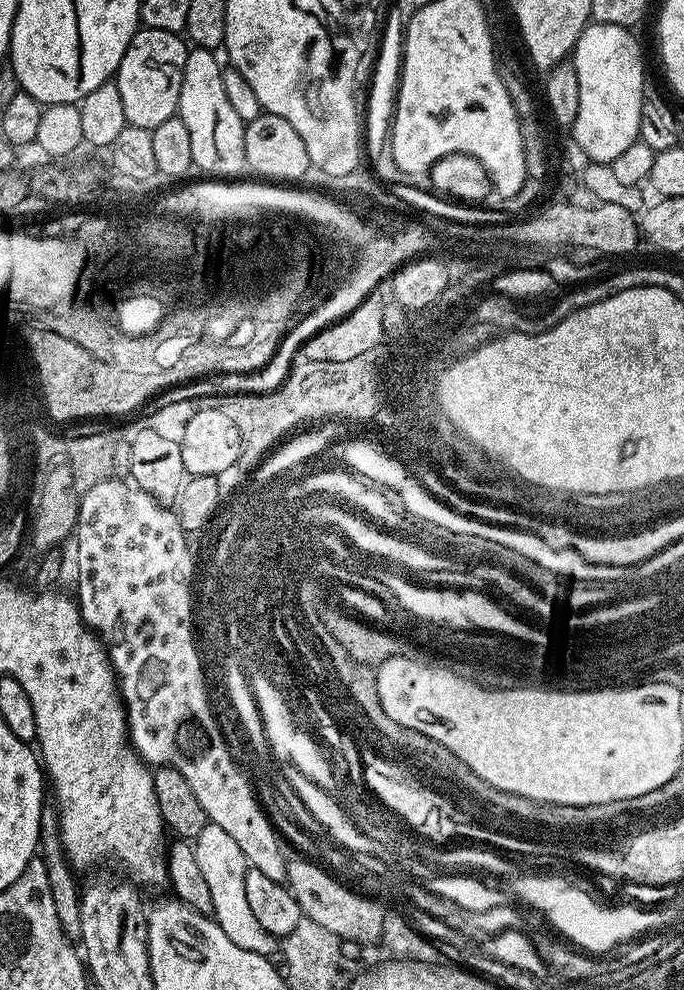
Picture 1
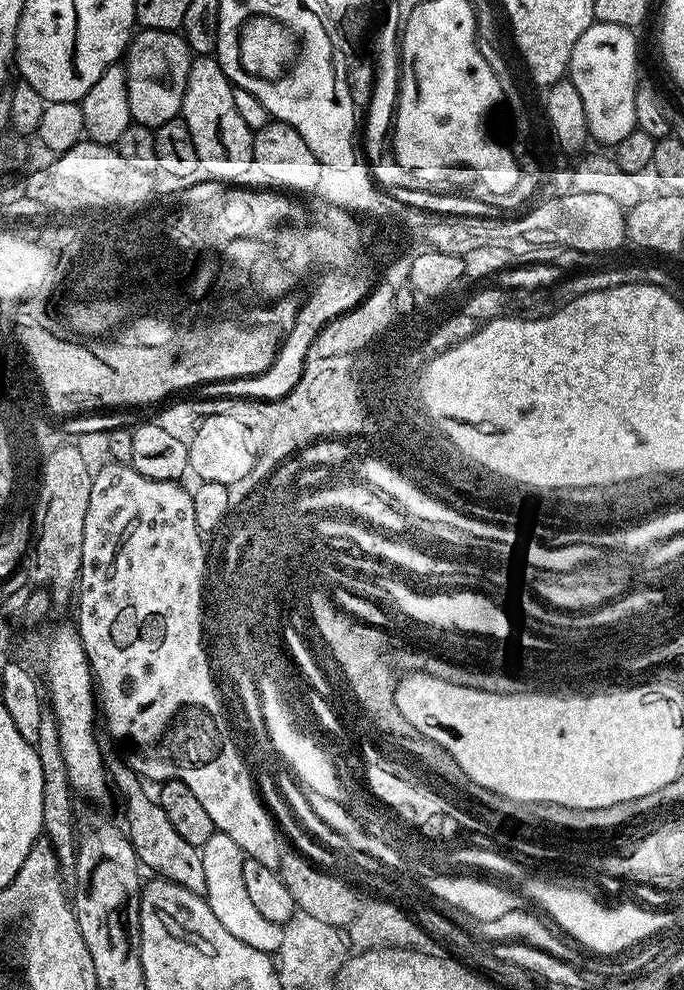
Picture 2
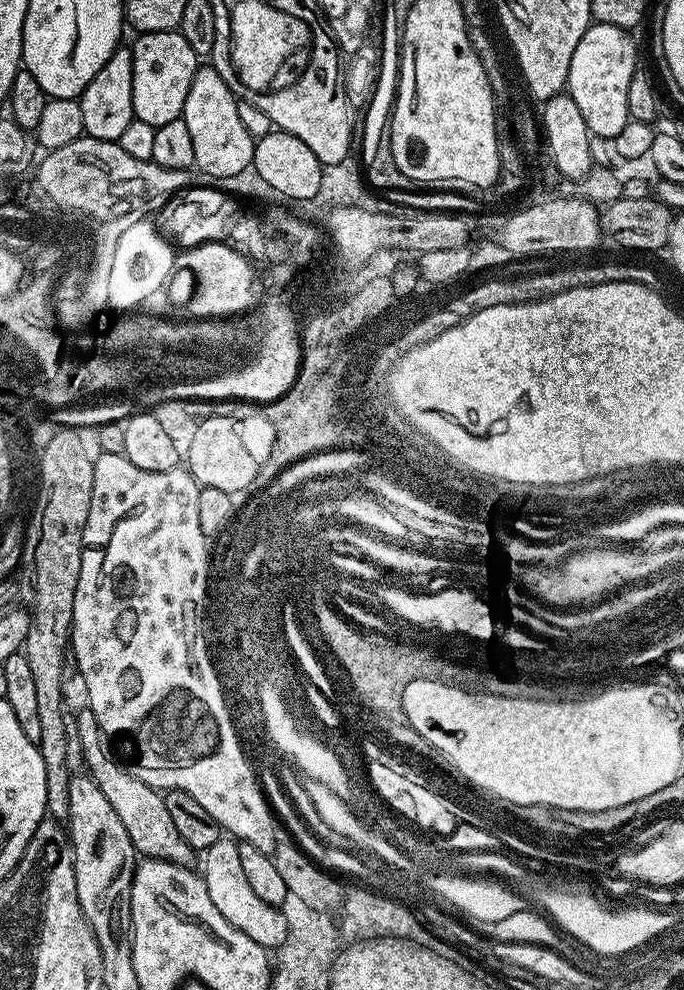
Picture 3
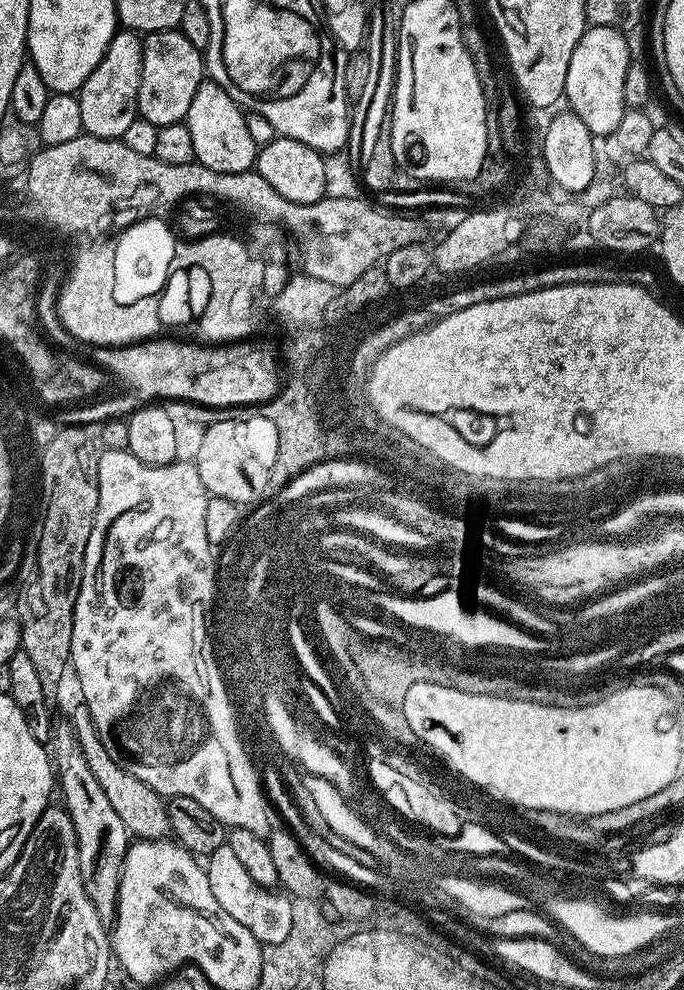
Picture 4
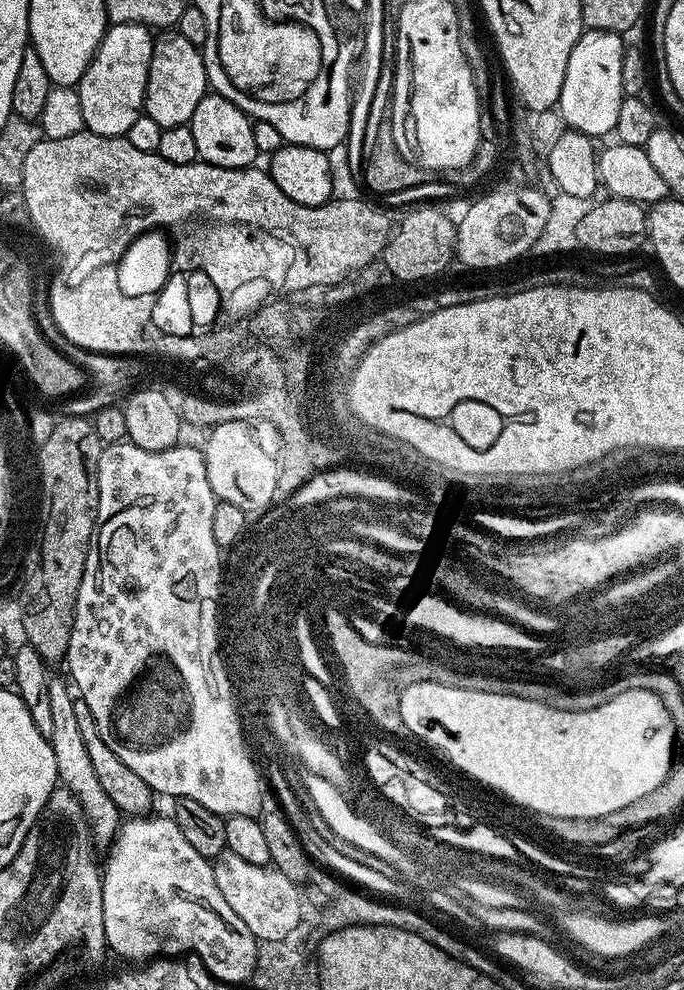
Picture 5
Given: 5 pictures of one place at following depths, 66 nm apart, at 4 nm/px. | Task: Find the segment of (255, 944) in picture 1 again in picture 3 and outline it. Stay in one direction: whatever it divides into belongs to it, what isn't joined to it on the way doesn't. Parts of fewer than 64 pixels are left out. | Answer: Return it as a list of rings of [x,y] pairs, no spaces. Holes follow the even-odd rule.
[[[222,838],[214,842],[214,846],[203,849],[204,872],[202,879],[206,890],[210,894],[210,902],[218,906],[218,914],[230,922],[246,938],[254,938],[263,948],[269,950],[279,949],[281,944],[286,942],[287,938],[287,918],[283,916],[279,907],[262,902],[258,894],[250,886],[246,879],[246,873],[242,871],[242,861],[238,859],[238,843],[232,838]]]

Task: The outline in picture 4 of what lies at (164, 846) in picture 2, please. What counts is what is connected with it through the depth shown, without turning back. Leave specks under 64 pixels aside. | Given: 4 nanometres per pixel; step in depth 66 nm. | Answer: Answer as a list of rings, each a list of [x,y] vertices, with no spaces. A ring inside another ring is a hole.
[[[85,723],[85,728],[81,727],[78,735],[82,750],[86,754],[86,762],[90,762],[90,771],[94,773],[94,779],[102,785],[110,806],[118,810],[118,818],[122,818],[122,826],[126,826],[128,833],[141,840],[165,839],[170,832],[165,797],[157,794],[150,786],[146,786],[142,778],[134,778],[134,774],[130,774],[122,766],[118,766],[114,758],[110,758],[106,746],[102,746],[100,736],[92,723]]]

